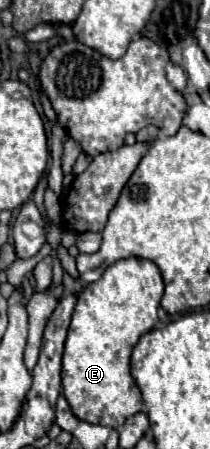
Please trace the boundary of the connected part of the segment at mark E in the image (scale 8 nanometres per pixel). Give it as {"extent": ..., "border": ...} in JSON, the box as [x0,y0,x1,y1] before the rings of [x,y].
{"extent":[62,258,162,428],"border":[[[144,258],[114,262],[100,280],[82,290],[62,358],[62,390],[78,420],[120,428],[126,418],[140,412],[142,396],[130,374],[130,354],[138,338],[156,326],[162,294],[160,270]]]}

